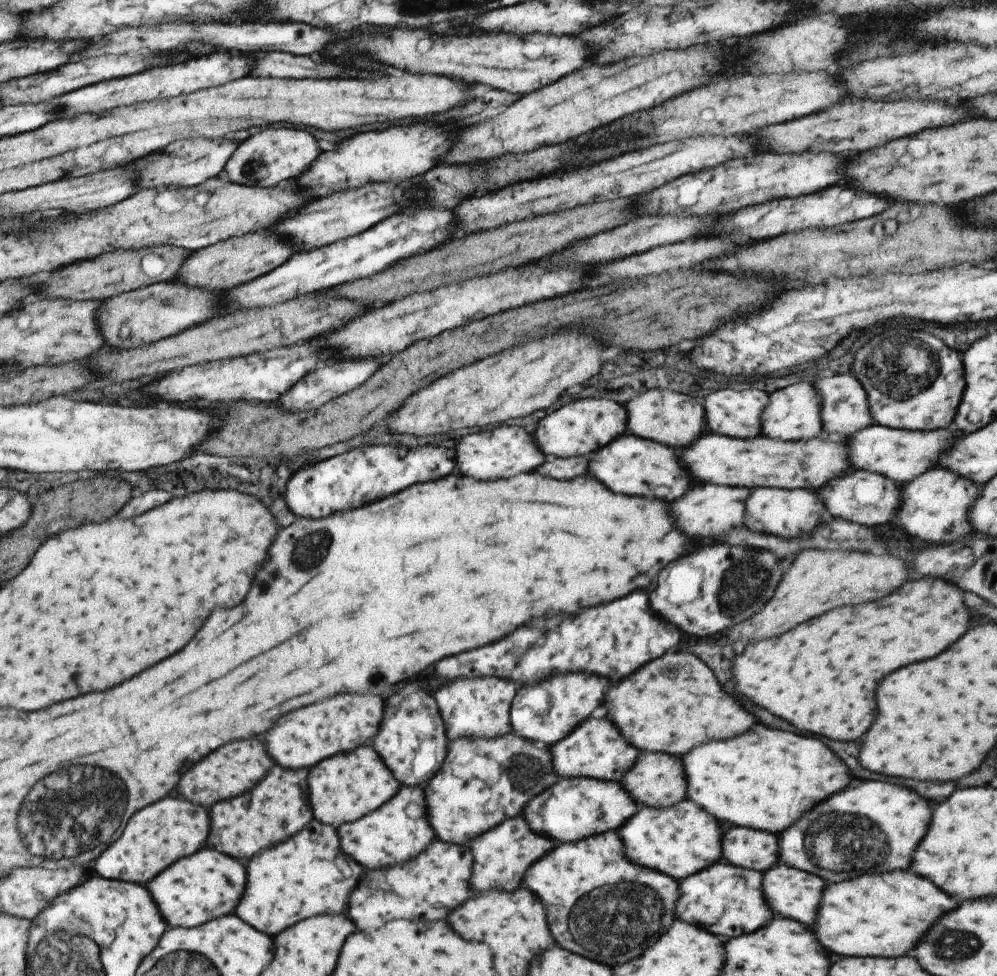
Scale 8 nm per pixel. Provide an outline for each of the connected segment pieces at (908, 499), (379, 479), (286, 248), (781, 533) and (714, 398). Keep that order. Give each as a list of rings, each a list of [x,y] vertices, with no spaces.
[[[936,466],[906,483],[902,490],[904,498],[901,498],[902,506],[899,506],[898,520],[902,522],[904,530],[910,536],[922,542],[948,544],[970,534],[976,534],[969,519],[969,509],[980,496],[980,486],[969,478],[962,478],[947,468]]]
[[[370,446],[355,448],[317,463],[300,467],[287,482],[286,502],[298,516],[324,518],[348,508],[372,504],[390,494],[396,494],[412,484],[438,480],[454,472],[454,456],[446,456],[444,446]]]
[[[256,232],[246,234],[240,238],[230,238],[224,242],[218,242],[214,246],[208,246],[204,250],[198,250],[190,254],[190,258],[184,262],[184,268],[180,268],[178,276],[172,282],[180,282],[190,288],[204,288],[204,290],[230,290],[232,286],[244,284],[250,278],[262,276],[266,272],[272,272],[280,264],[284,264],[292,254],[292,246],[282,242],[278,236],[268,232]]]
[[[756,487],[746,499],[745,524],[752,532],[781,538],[811,535],[828,518],[827,508],[819,494],[810,489],[779,489]]]
[[[723,389],[705,397],[704,410],[709,430],[729,437],[739,439],[753,439],[761,432],[761,416],[769,403],[769,394],[760,390],[749,389]]]

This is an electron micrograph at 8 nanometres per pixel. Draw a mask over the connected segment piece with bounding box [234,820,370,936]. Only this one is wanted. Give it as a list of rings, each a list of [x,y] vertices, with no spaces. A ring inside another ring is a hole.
[[[312,820],[308,828],[270,850],[264,850],[248,866],[248,886],[234,914],[244,922],[270,936],[280,934],[288,926],[318,916],[324,912],[340,914],[348,910],[348,896],[362,876],[368,876],[363,866],[356,864],[340,850],[336,828]]]

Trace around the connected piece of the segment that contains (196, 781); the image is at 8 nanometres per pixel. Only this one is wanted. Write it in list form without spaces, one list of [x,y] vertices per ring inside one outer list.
[[[250,738],[250,740],[230,742],[222,748],[218,748],[216,752],[212,752],[210,756],[206,756],[192,770],[188,770],[178,784],[178,792],[194,804],[202,804],[202,806],[214,804],[214,802],[228,800],[252,790],[268,774],[268,770],[272,766],[274,766],[274,762],[266,754],[262,740]]]

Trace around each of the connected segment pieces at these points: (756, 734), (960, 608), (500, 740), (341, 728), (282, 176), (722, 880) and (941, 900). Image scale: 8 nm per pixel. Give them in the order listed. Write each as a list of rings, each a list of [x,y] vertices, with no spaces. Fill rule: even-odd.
[[[756,724],[750,732],[720,742],[708,742],[684,756],[688,798],[722,822],[782,832],[818,802],[848,788],[850,772],[818,738],[772,730]]]
[[[940,578],[910,580],[882,600],[844,606],[812,618],[778,638],[750,642],[734,662],[734,680],[746,698],[802,732],[832,740],[858,740],[876,720],[878,682],[902,666],[938,656],[968,630],[970,618],[964,592],[956,584]]]
[[[514,732],[493,739],[456,739],[450,742],[446,760],[440,770],[424,786],[428,820],[438,840],[469,845],[476,837],[501,822],[522,814],[530,800],[558,780],[560,777],[554,770],[553,758],[547,746],[529,741]]]
[[[340,694],[314,706],[290,712],[282,716],[276,726],[266,734],[268,754],[286,768],[310,768],[324,758],[349,753],[351,750],[370,744],[380,732],[380,720],[384,716],[384,702],[374,694]]]
[[[267,128],[255,133],[244,142],[238,143],[230,158],[230,164],[225,164],[226,174],[230,182],[244,186],[276,186],[284,181],[294,180],[316,160],[320,154],[316,146],[316,138],[298,128]]]
[[[726,860],[715,862],[681,880],[679,887],[682,896],[676,910],[680,921],[698,925],[712,934],[722,935],[726,940],[753,933],[776,918],[763,893],[763,872],[737,867]]]
[[[914,872],[864,874],[846,882],[827,884],[814,923],[818,942],[840,956],[902,956],[924,938],[924,932],[944,914],[958,908],[958,900]]]

